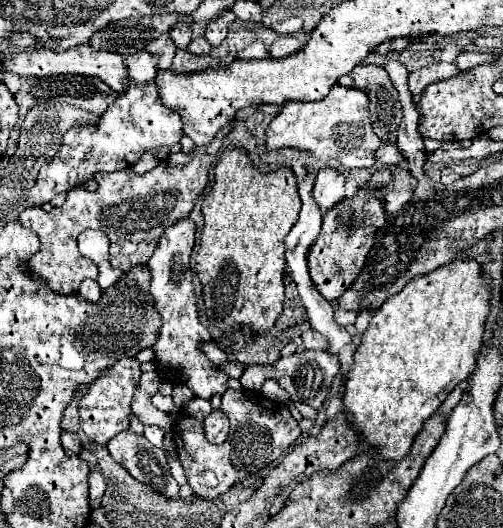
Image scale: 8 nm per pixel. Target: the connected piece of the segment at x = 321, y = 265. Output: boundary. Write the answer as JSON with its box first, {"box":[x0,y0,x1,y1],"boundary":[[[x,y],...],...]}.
{"box":[307,170,393,302],"boundary":[[[377,170],[377,172],[373,172],[371,180],[355,192],[353,198],[343,198],[333,208],[329,208],[329,212],[325,212],[323,228],[321,228],[317,240],[313,242],[313,246],[309,248],[307,266],[309,266],[313,284],[317,286],[321,296],[327,298],[329,302],[337,300],[337,296],[341,296],[343,288],[353,284],[353,280],[361,272],[361,268],[367,260],[367,254],[373,246],[375,230],[379,226],[383,226],[387,220],[383,198],[377,196],[377,192],[381,192],[383,184],[387,186],[391,180],[393,180],[391,172]]]}

